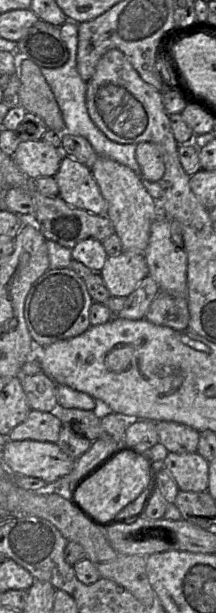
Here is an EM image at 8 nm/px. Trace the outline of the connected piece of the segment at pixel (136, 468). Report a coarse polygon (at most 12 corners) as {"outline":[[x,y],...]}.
{"outline":[[122,453],[77,489],[75,501],[109,520],[147,485],[148,467]]}

